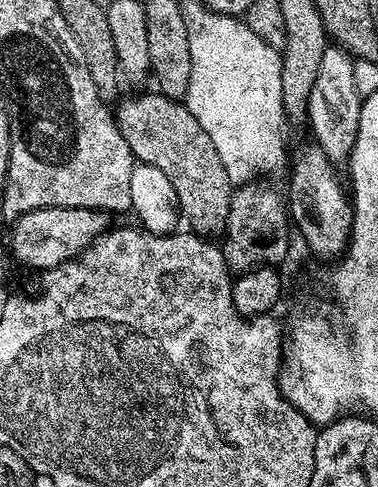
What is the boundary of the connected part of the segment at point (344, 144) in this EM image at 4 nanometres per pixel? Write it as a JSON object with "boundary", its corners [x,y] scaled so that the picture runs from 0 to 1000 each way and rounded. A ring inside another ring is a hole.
{"boundary":[[[870,92],[868,105],[852,115],[852,131],[841,140],[841,164],[831,164],[831,181],[820,181],[815,207],[812,257],[825,257],[833,298],[852,304],[862,329],[884,337],[915,335],[934,322],[942,292],[955,277],[947,271],[952,253],[952,214],[958,197],[937,172],[934,121],[921,105],[897,94]]]}

